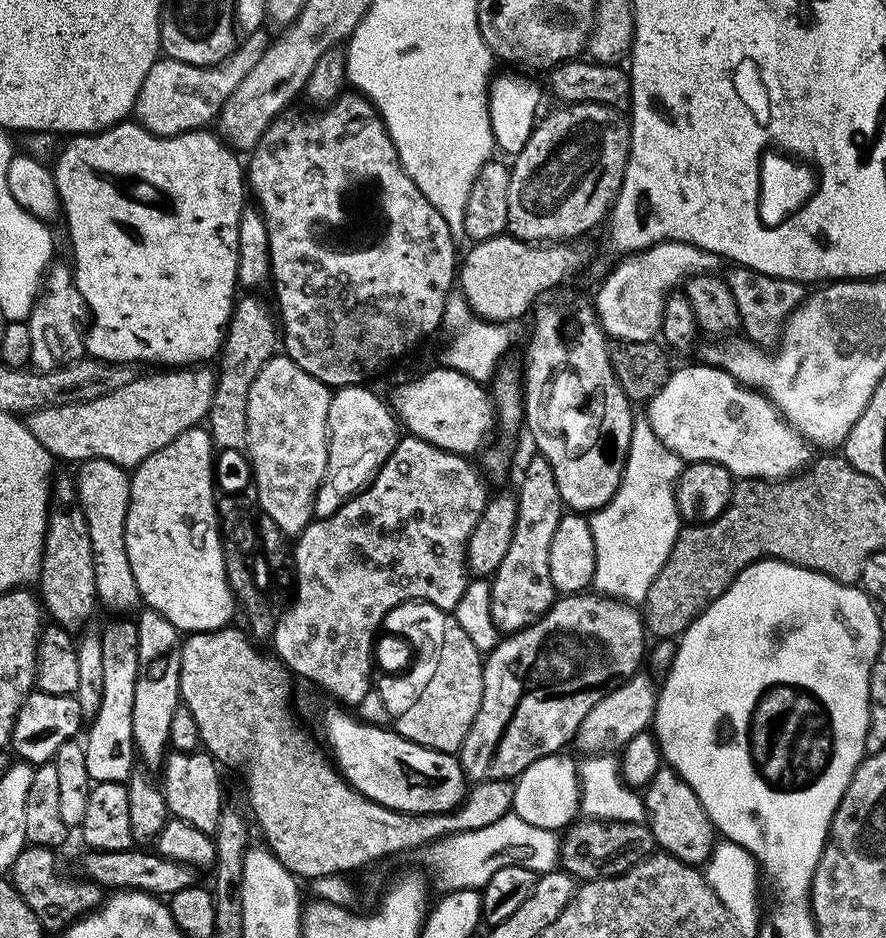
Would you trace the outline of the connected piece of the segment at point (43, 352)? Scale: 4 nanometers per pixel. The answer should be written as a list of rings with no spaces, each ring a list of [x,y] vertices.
[[[53,262],[49,264],[48,270],[45,272],[44,279],[40,285],[40,292],[36,295],[36,301],[26,321],[30,330],[30,364],[35,371],[49,372],[55,368],[73,364],[74,361],[81,359],[85,355],[85,333],[82,331],[82,324],[80,328],[79,318],[76,317],[77,300],[78,293],[71,267],[67,263],[59,264],[59,262]]]

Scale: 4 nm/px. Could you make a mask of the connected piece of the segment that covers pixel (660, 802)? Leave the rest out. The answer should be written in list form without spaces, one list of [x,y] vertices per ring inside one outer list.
[[[662,766],[643,789],[642,799],[646,823],[657,845],[683,864],[703,865],[718,843],[718,833],[710,814],[706,814],[702,802],[698,802],[698,794],[690,790],[688,783],[672,768]]]

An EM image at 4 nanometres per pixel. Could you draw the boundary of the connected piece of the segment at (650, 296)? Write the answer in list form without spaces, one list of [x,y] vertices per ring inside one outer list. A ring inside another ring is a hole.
[[[663,240],[652,248],[625,255],[621,260],[624,261],[601,282],[594,295],[594,307],[604,335],[626,343],[656,340],[660,336],[662,310],[673,289],[689,274],[716,272],[722,264],[721,257],[714,253],[677,240]]]

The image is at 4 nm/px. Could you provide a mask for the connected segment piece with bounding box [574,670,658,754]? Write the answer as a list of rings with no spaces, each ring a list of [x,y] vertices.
[[[641,670],[635,676],[630,677],[624,684],[607,692],[582,718],[582,726],[576,731],[574,737],[575,747],[580,747],[584,754],[596,754],[601,750],[612,750],[612,747],[622,746],[634,738],[634,734],[649,731],[650,725],[656,719],[657,685],[652,685],[652,680]]]

